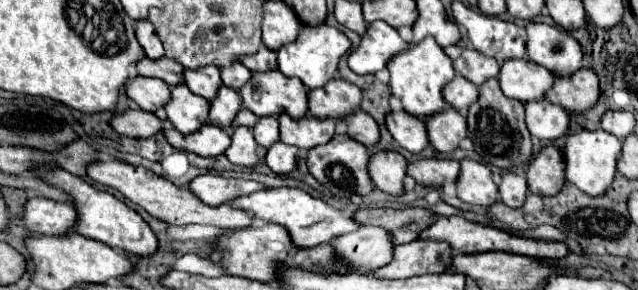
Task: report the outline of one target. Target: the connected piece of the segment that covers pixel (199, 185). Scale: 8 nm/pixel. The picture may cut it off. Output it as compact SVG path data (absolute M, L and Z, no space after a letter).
M204 174L194 178L188 184L190 192L196 194L204 204L208 206L220 206L224 202L230 202L230 198L252 194L256 190L262 190L264 186L252 180L240 180L240 178L224 178L224 176L212 176Z

